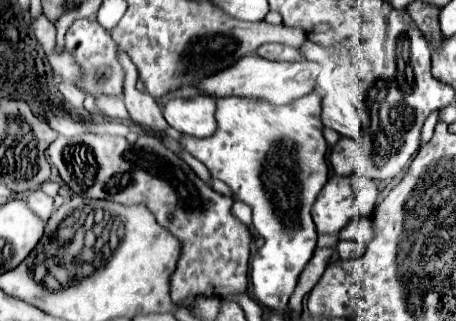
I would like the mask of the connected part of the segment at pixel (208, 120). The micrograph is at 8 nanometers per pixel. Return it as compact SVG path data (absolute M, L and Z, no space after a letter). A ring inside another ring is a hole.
M192 96L192 98L176 98L170 100L164 108L166 122L182 134L206 138L216 130L216 102L208 96Z

